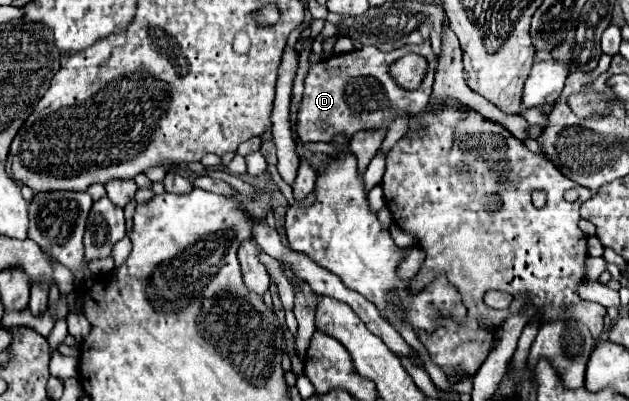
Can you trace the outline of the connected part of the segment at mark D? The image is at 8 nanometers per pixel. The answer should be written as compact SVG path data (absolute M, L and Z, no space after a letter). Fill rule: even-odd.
M428 41L420 45L404 45L402 49L390 53L384 53L372 45L364 45L362 49L354 49L342 55L332 55L312 65L304 79L304 95L298 109L298 121L296 121L300 141L332 143L332 139L338 133L344 133L350 139L352 133L360 133L360 131L380 131L380 129L388 131L396 119L400 117L410 119L420 115L430 101L436 67L438 67L438 59L434 57ZM408 51L426 57L430 63L428 75L424 77L422 85L410 93L400 89L388 75L390 61L396 61Z

